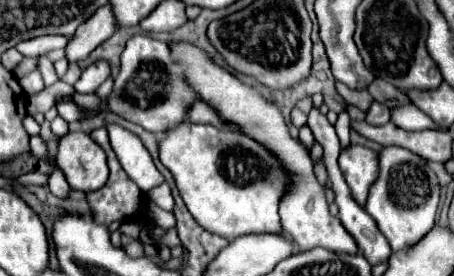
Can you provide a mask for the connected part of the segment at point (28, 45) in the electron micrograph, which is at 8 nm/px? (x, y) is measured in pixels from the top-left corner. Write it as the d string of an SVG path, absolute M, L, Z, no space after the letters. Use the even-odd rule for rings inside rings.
M46 35L46 37L34 37L28 41L22 41L16 49L24 55L24 57L42 57L54 49L64 49L68 43L66 37L60 35Z

